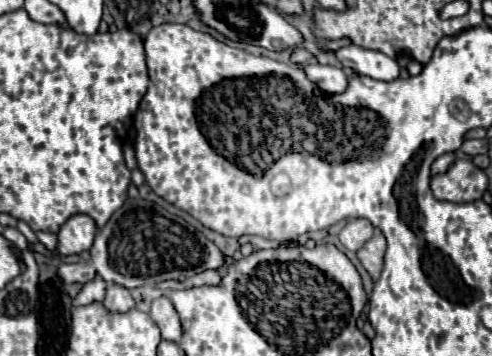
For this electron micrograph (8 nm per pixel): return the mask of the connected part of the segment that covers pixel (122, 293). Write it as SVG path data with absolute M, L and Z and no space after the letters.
M109 283L105 289L105 299L103 299L103 307L109 313L127 313L135 307L135 299L131 297L131 291L119 285Z

